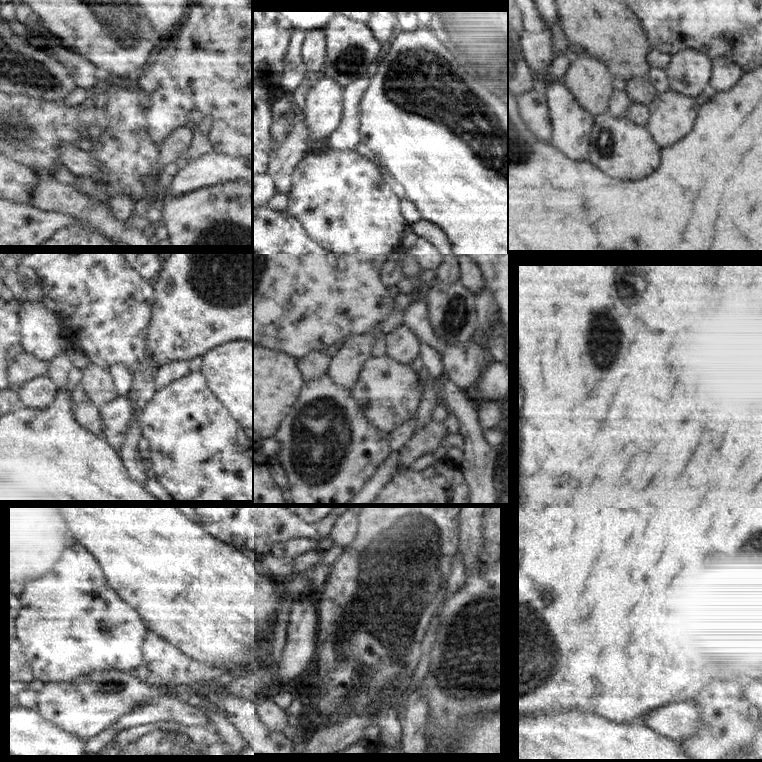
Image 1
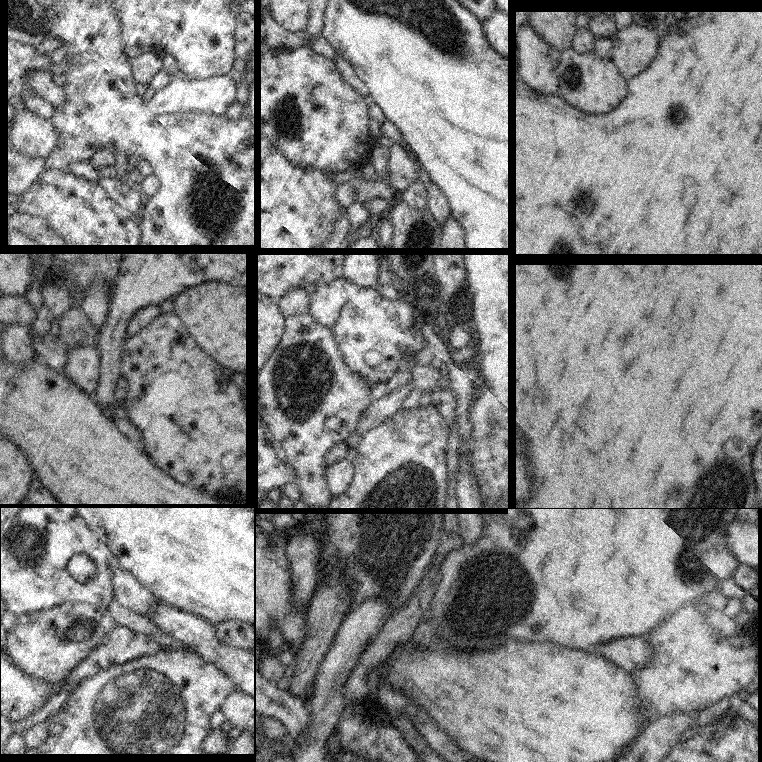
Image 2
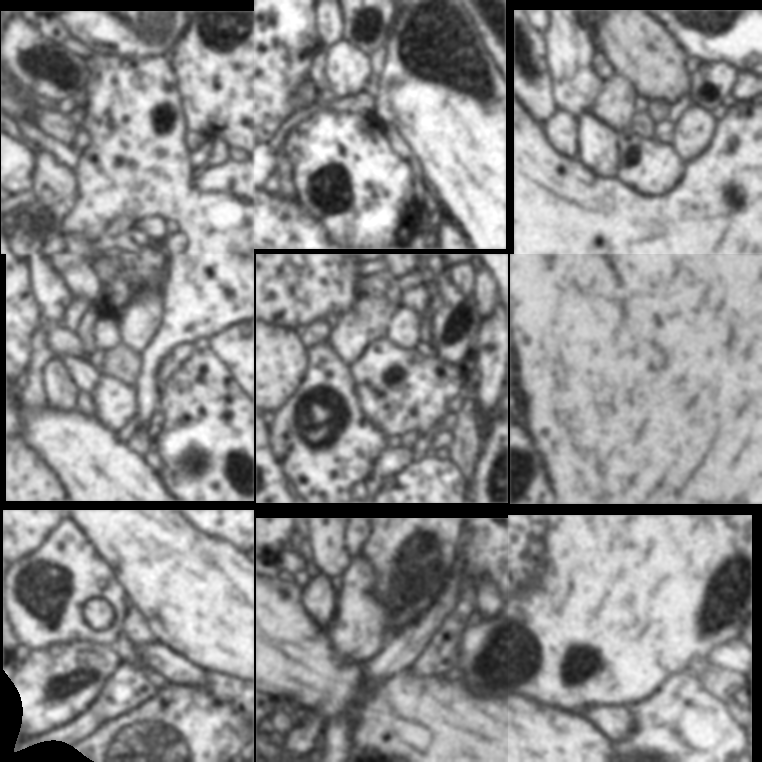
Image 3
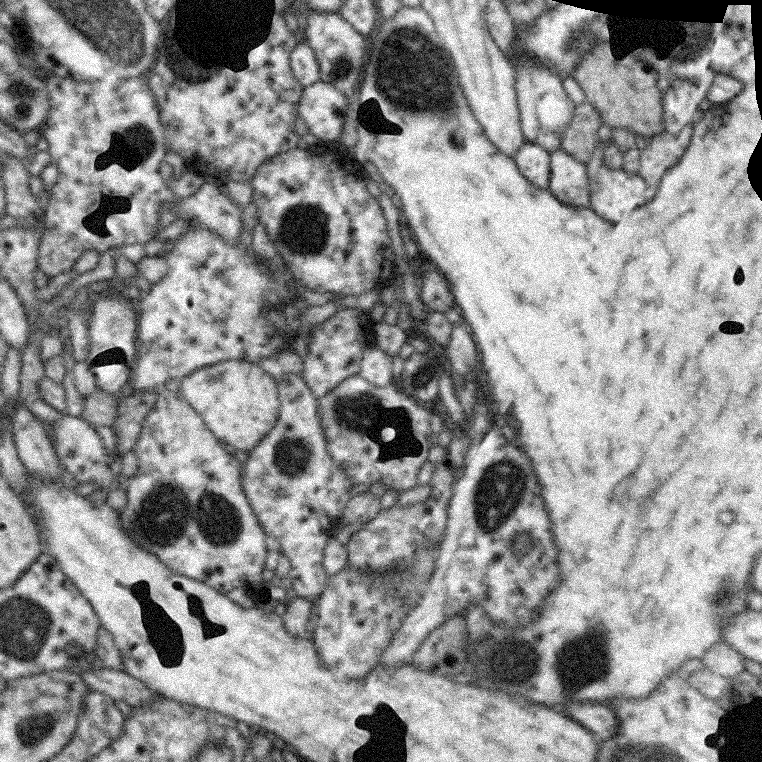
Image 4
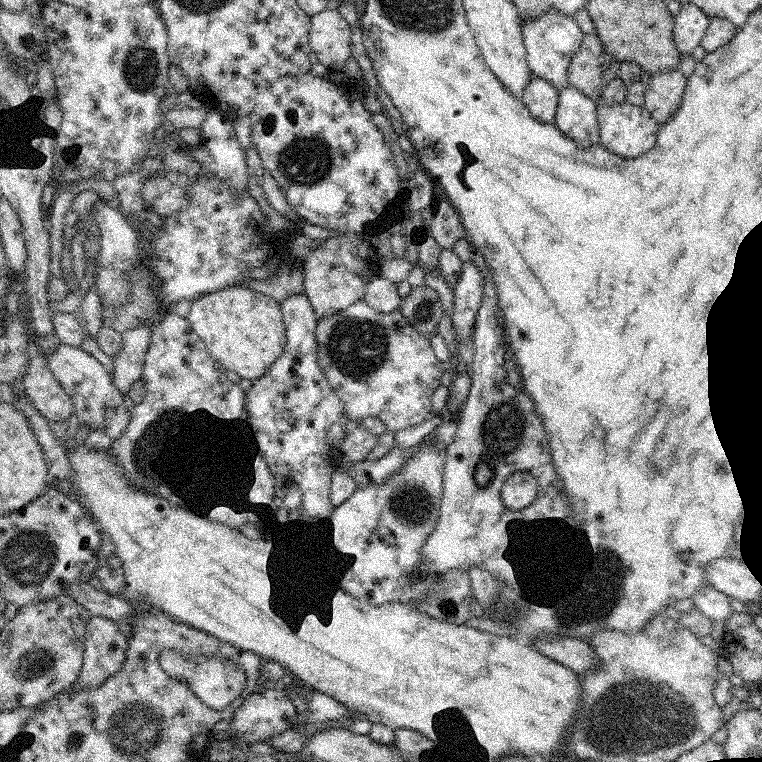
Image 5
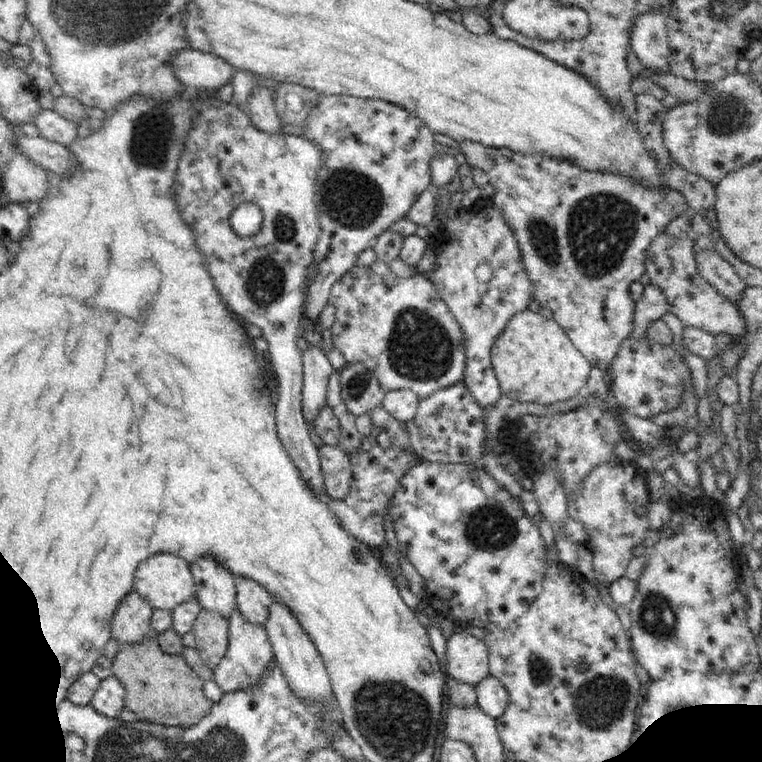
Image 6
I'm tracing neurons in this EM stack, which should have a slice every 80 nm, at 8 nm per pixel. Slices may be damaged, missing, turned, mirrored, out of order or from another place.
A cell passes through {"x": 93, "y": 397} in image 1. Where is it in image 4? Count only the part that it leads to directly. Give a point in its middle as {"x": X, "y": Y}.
{"x": 101, "y": 409}

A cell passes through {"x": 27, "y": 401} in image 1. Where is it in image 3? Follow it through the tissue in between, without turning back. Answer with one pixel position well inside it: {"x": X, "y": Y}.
{"x": 62, "y": 388}

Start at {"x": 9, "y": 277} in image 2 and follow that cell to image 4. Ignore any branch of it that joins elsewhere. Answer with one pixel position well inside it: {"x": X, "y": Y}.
{"x": 13, "y": 323}

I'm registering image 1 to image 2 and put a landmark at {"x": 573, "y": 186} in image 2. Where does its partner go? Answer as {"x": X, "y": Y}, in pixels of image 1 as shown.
{"x": 619, "y": 271}

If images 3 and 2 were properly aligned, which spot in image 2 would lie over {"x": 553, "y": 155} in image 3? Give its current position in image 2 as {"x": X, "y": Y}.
{"x": 496, "y": 65}

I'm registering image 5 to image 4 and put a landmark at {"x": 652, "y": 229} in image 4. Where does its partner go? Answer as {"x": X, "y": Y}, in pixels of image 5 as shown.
{"x": 647, "y": 176}

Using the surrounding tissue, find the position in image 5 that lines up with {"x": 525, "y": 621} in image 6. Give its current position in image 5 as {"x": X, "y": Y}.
{"x": 272, "y": 69}

